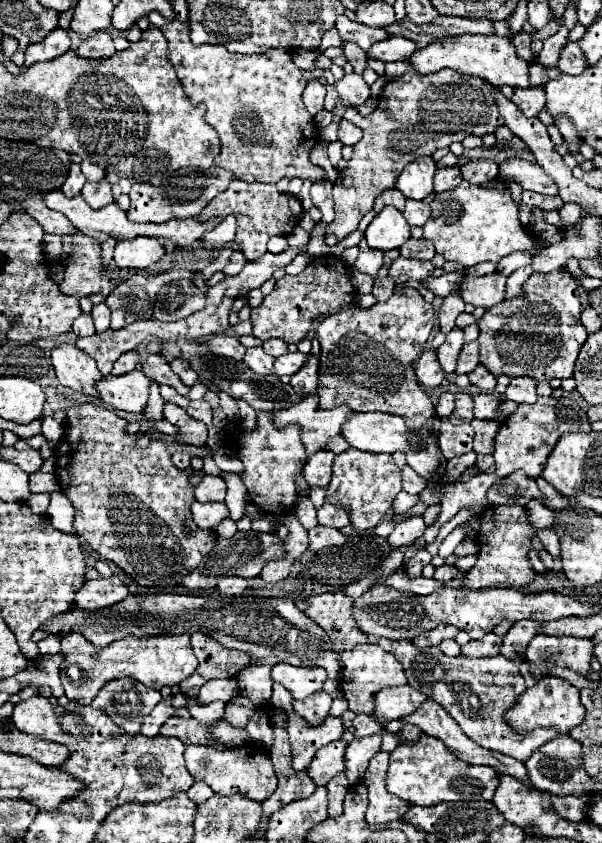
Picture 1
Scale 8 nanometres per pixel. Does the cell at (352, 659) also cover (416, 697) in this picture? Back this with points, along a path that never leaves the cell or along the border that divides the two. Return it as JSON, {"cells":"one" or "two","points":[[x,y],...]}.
{"cells":"two","points":[[373,714],[373,709],[375,709],[375,693],[378,693],[383,687],[386,686],[396,687],[408,684]]}

